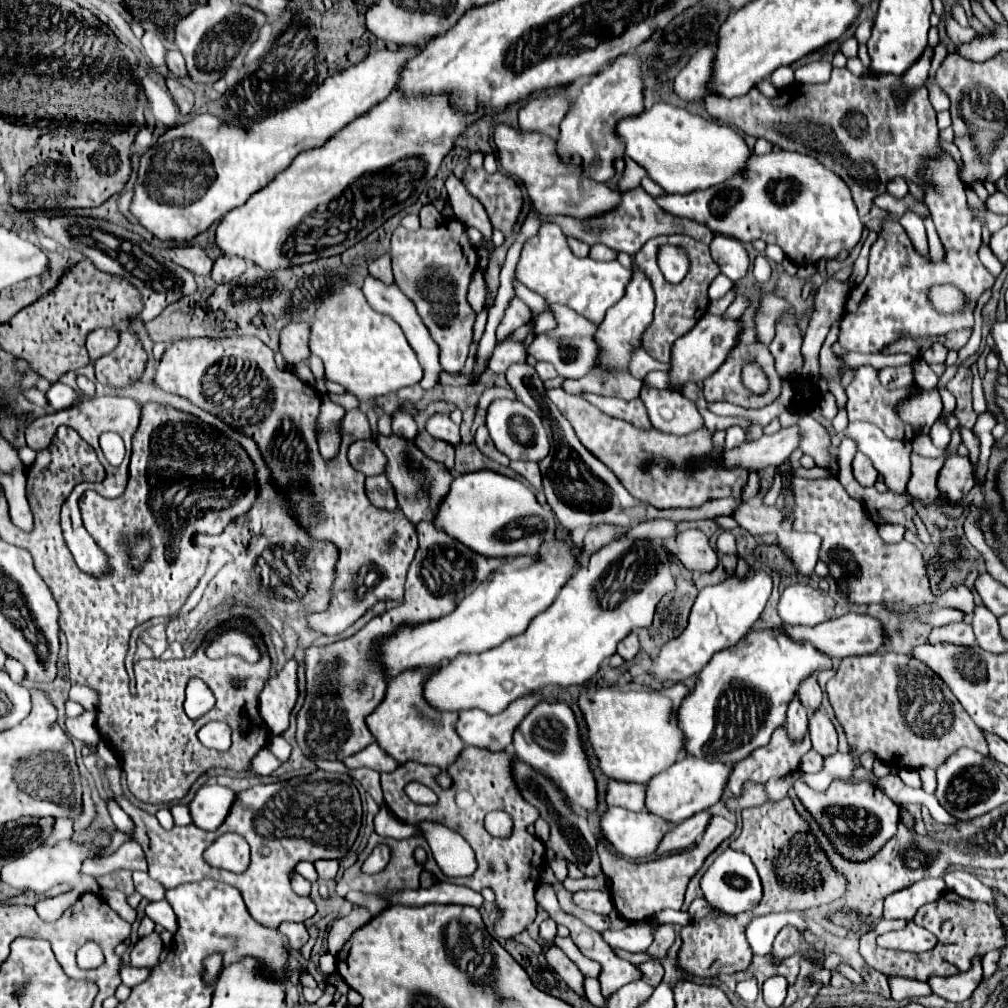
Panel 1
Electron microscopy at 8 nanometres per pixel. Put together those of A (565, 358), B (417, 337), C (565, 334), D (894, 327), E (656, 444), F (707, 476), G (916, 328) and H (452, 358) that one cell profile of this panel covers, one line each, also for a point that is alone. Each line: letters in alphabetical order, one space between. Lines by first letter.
A C
B
D G
E F
H

